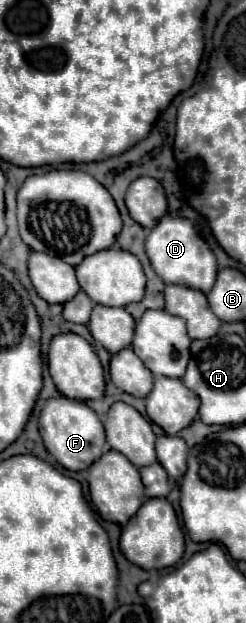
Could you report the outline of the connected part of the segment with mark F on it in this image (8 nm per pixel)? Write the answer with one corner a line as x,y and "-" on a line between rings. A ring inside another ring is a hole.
50,398
40,414
40,436
46,450
68,470
86,470
94,464
106,450
104,426
96,412
80,400
70,398

